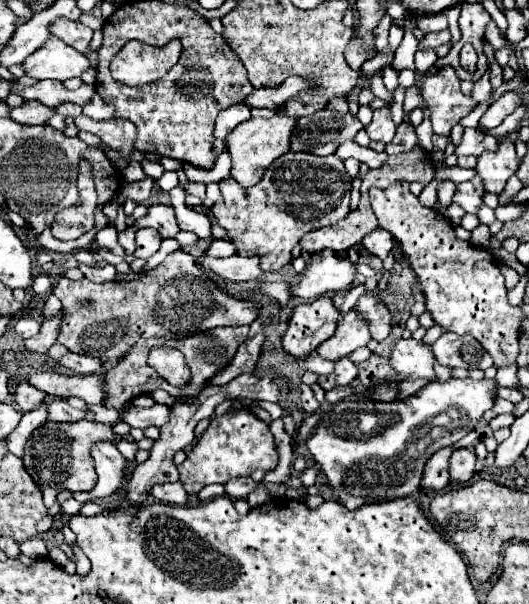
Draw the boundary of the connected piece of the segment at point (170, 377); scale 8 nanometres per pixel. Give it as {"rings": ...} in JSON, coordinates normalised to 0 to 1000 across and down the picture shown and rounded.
{"rings":[[[299,573],[284,579],[284,593],[280,603],[306,623],[314,626],[321,636],[344,639],[355,632],[359,626],[359,613],[348,599],[348,589],[340,579],[318,576],[318,573]]]}

